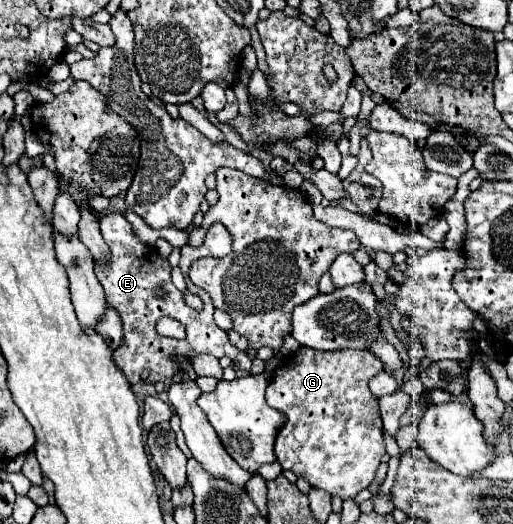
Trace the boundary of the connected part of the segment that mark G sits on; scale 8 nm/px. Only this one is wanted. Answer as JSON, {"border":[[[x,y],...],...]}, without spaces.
{"border":[[[300,347],[294,357],[290,361],[286,361],[284,365],[280,365],[274,375],[272,375],[272,381],[266,389],[266,403],[274,409],[278,409],[286,421],[282,425],[282,429],[276,433],[276,459],[280,461],[282,469],[284,471],[292,471],[294,475],[298,477],[304,477],[312,487],[318,487],[318,489],[324,489],[326,493],[330,493],[332,497],[340,497],[342,501],[346,499],[354,499],[362,489],[366,489],[374,477],[376,477],[376,471],[378,471],[378,465],[380,465],[380,459],[384,457],[386,449],[384,449],[384,427],[382,427],[382,415],[380,415],[380,409],[378,409],[378,399],[374,397],[374,393],[370,393],[370,387],[368,387],[368,381],[370,377],[378,375],[380,371],[384,369],[382,361],[370,353],[370,351],[356,351],[356,349],[342,349],[342,351],[316,351],[316,349],[310,349],[310,347]]]}

